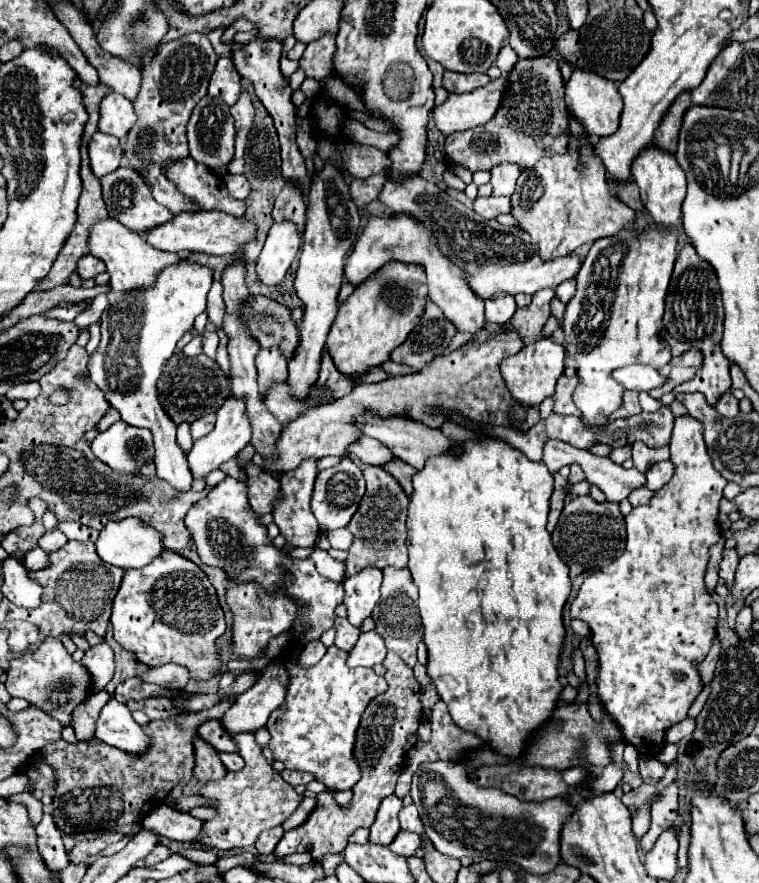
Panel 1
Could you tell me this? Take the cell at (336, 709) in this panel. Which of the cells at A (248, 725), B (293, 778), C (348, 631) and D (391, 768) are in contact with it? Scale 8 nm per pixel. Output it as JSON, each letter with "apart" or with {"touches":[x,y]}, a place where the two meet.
{"A":{"touches":[285,691]},"B":{"touches":[301,771]},"C":{"touches":[340,648]},"D":{"touches":[358,728]}}

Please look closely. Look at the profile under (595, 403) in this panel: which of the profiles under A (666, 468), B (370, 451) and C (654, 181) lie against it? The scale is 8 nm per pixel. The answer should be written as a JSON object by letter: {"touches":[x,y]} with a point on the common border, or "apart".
{"A":"apart","B":"apart","C":{"touches":[666,229]}}

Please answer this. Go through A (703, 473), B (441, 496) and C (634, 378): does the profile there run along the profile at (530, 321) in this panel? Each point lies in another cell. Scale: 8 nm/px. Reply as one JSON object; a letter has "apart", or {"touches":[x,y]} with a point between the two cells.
{"A":"apart","B":"apart","C":"apart"}

